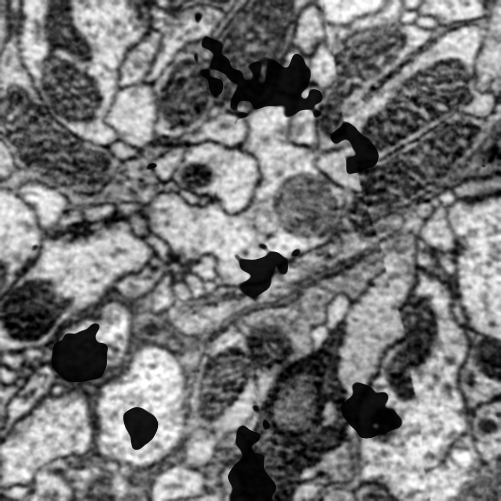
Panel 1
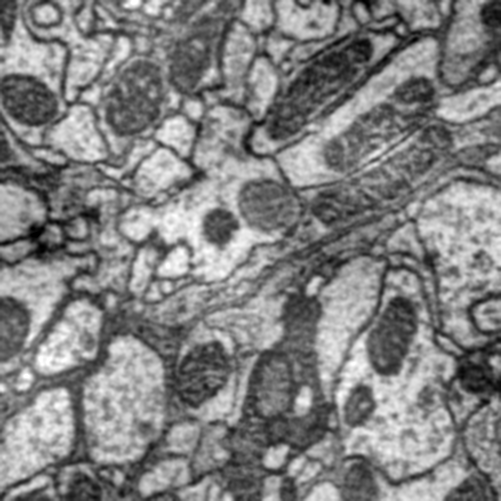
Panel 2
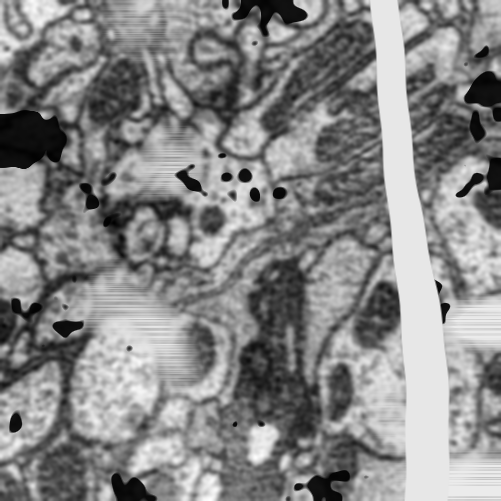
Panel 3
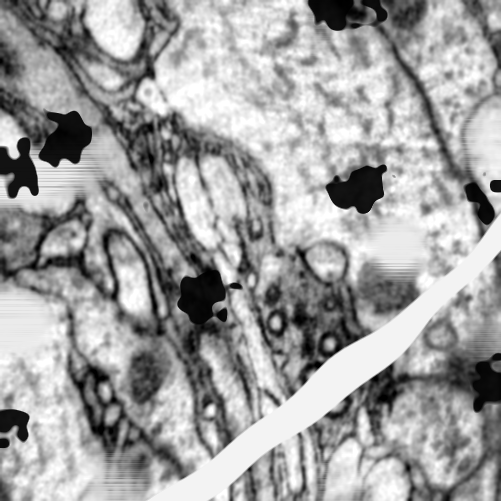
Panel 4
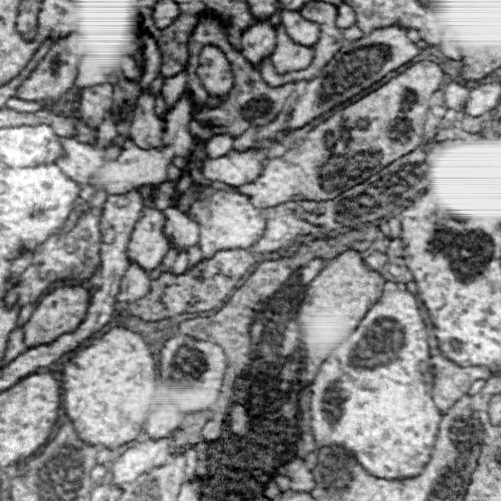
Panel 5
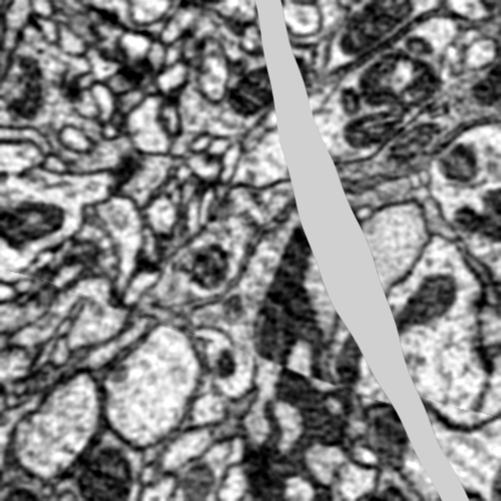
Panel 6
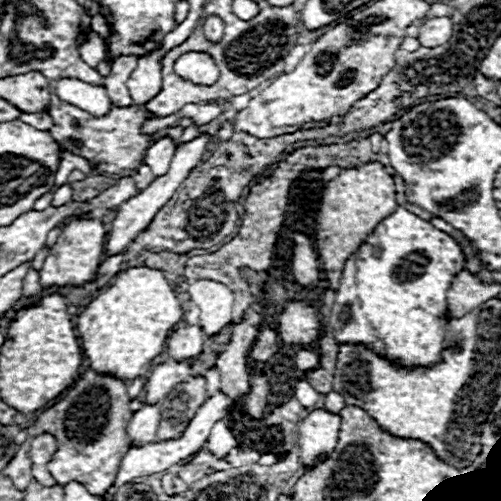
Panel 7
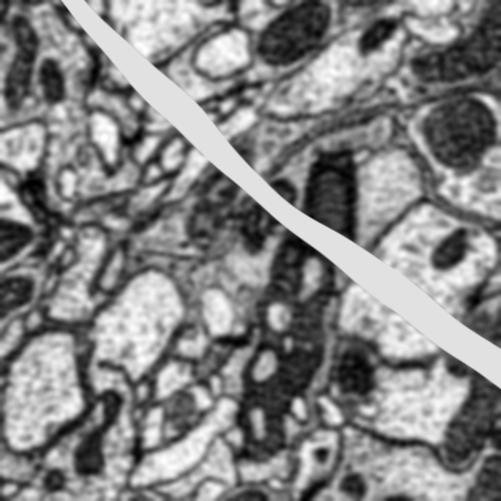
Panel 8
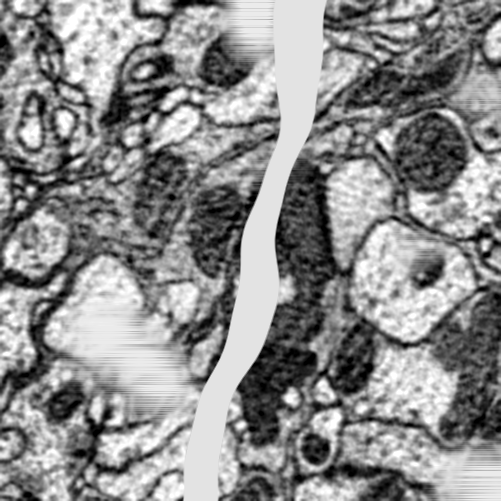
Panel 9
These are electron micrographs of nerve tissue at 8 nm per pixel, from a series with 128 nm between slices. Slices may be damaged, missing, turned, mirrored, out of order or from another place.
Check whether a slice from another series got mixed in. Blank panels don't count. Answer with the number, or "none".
4

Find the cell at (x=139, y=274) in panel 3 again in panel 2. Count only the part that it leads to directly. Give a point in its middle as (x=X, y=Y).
(x=153, y=293)

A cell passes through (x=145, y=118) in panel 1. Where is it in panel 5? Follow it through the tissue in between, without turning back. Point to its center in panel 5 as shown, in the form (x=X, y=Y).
(x=17, y=146)

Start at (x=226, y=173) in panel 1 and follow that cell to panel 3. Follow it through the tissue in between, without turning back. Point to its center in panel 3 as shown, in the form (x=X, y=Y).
(x=139, y=163)

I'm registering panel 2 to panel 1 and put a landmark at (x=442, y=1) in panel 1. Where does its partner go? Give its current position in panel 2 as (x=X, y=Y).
(x=395, y=21)

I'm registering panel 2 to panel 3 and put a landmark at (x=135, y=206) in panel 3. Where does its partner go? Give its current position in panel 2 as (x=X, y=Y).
(x=148, y=211)

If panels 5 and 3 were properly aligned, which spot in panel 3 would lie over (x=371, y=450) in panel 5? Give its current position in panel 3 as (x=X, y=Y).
(x=379, y=414)

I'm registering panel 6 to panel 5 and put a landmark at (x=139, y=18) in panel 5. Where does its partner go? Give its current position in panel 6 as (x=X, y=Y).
(x=115, y=22)

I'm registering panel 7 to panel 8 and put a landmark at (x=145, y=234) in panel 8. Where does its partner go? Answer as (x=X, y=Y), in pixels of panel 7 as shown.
(x=144, y=213)

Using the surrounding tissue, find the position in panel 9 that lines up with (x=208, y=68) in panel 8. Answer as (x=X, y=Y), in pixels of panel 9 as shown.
(x=139, y=92)

